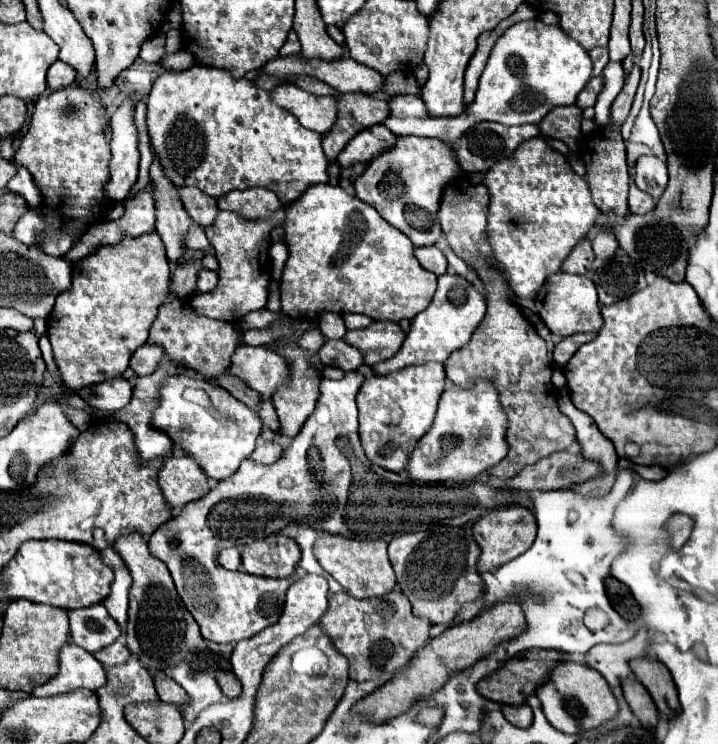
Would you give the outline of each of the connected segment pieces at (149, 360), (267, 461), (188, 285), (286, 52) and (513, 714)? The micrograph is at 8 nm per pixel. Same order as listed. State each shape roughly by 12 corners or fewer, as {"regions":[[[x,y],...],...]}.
{"regions":[[[144,343],[130,359],[138,377],[156,371],[164,357],[160,345]],[[260,441],[250,459],[272,465],[282,457],[276,441]],[[192,261],[172,273],[170,293],[180,301],[196,287]],[[290,31],[284,47],[281,56],[297,55],[300,52],[298,38]],[[504,705],[502,713],[516,727],[532,725],[532,709]]]}

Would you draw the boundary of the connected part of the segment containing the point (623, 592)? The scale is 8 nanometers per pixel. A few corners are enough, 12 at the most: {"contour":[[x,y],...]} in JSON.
{"contour":[[614,577],[605,581],[613,608],[624,619],[638,619],[630,589]]}

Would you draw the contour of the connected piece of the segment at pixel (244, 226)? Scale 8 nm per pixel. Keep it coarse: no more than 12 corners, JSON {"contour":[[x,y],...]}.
{"contour":[[220,211],[206,237],[218,285],[194,293],[204,317],[240,323],[268,301],[260,249],[282,225]]}

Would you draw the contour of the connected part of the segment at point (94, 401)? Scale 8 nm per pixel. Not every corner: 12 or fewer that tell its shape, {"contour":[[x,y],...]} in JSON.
{"contour":[[116,377],[78,395],[94,409],[112,413],[130,403],[134,385]]}

